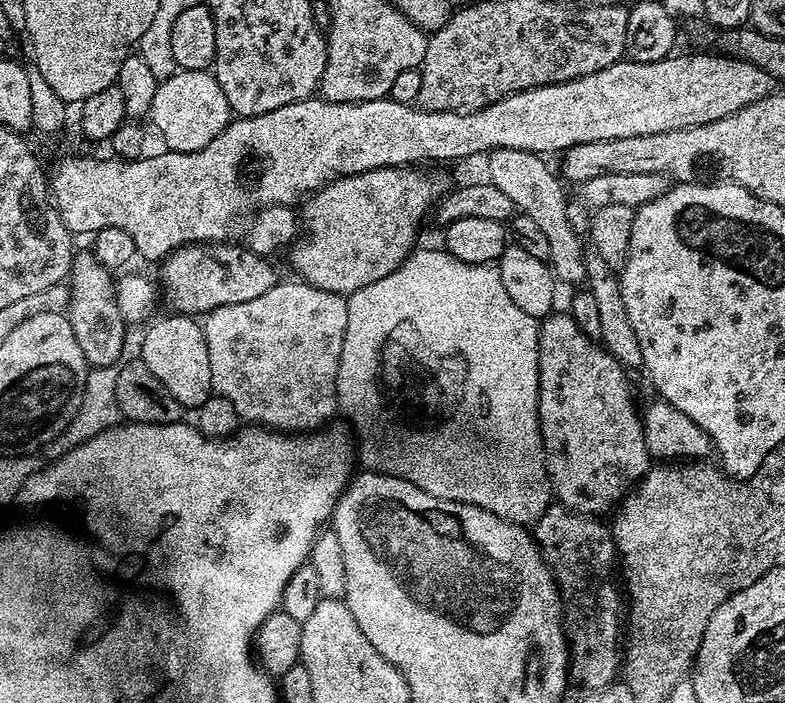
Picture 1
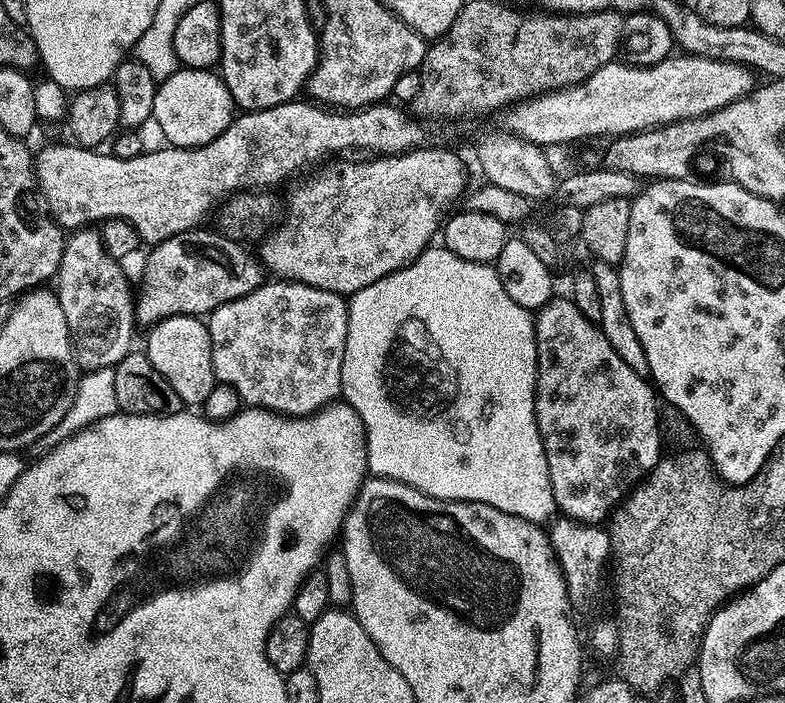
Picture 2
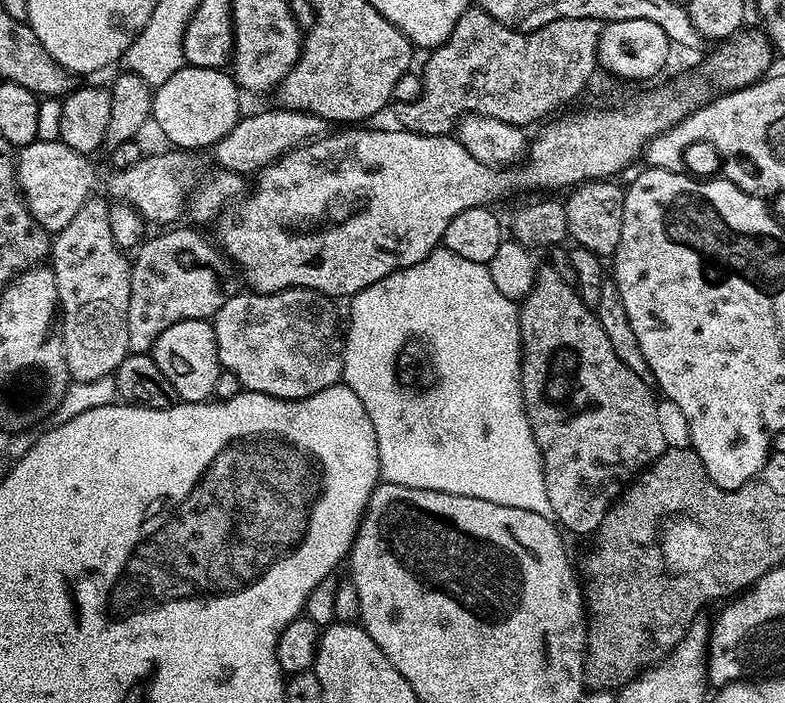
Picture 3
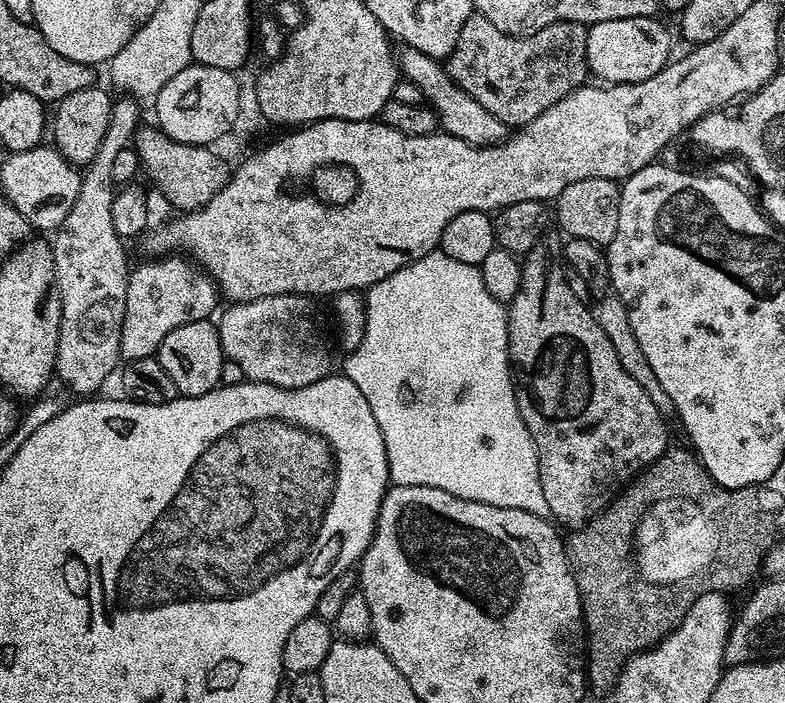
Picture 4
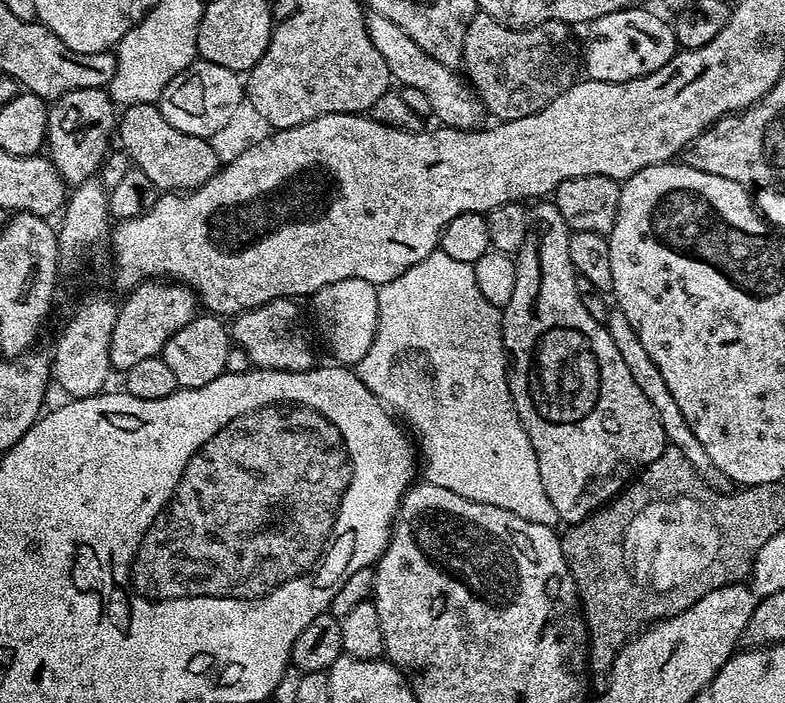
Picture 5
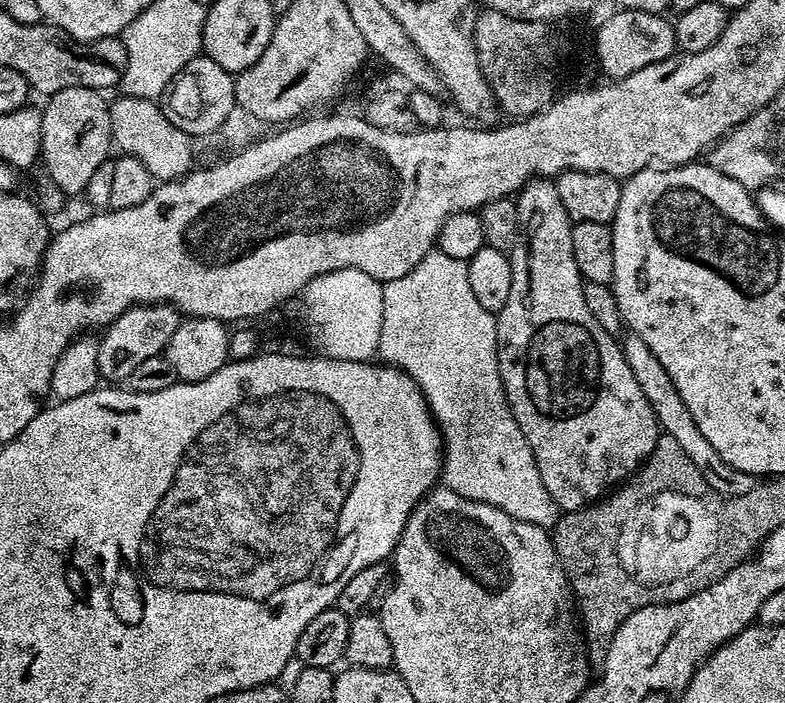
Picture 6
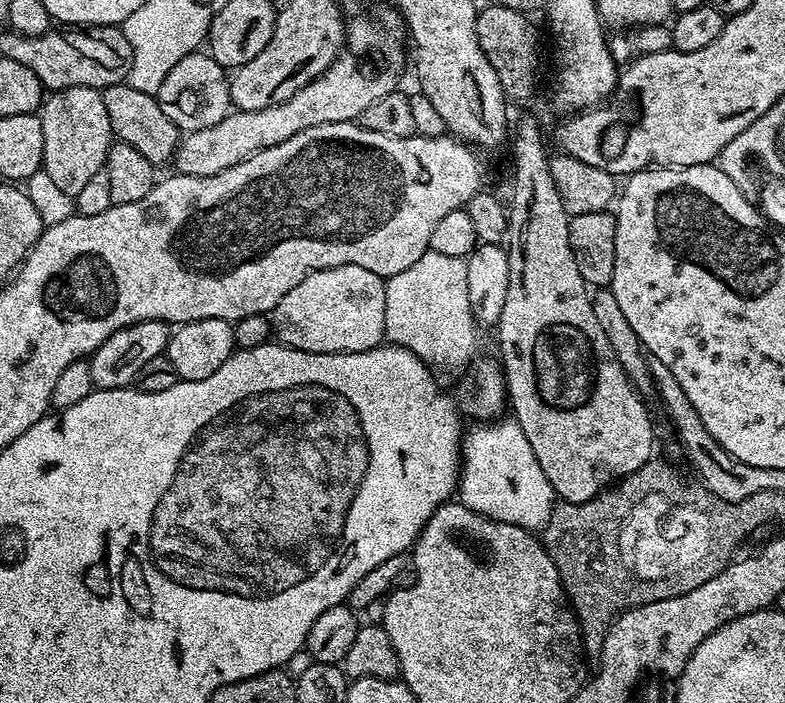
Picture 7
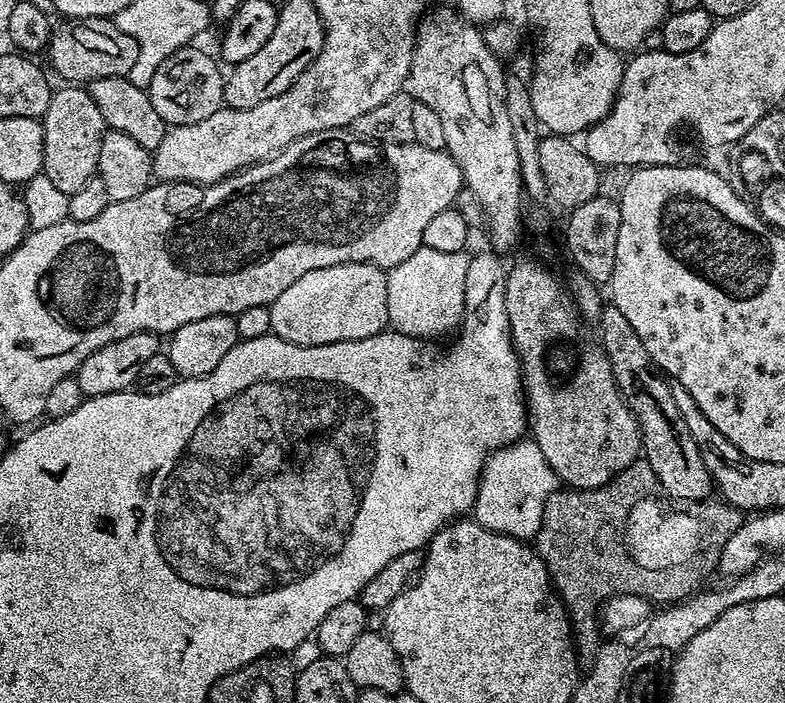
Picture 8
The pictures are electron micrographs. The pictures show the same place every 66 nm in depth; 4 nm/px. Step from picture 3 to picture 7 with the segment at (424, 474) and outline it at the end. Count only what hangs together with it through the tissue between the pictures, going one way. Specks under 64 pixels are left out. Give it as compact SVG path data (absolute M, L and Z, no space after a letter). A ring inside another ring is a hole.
M429 250L418 258L418 262L414 262L414 266L402 270L402 274L387 277L384 289L384 334L391 343L410 350L436 370L445 368L448 372L456 372L477 359L476 343L480 340L481 329L472 315L468 261L465 257L450 258L450 254ZM501 419L499 422L480 422L484 424L470 429L469 432L467 429L462 440L462 471L458 485L458 500L486 518L506 522L510 526L522 526L527 532L536 534L550 522L554 493L546 474L542 474L542 466L538 466L538 458L534 458L534 450L530 450L530 442L526 442L526 434L522 434L515 419L507 419Z

